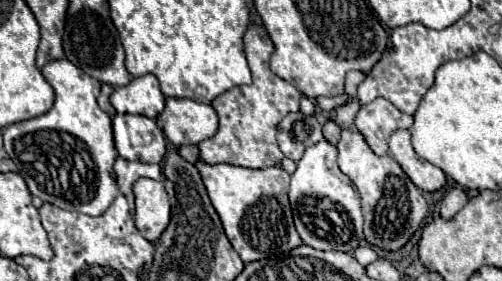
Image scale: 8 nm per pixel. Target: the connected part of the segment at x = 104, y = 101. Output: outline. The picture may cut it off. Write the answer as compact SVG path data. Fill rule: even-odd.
M102 85L102 91L100 91L100 95L98 95L98 105L100 105L100 109L104 109L110 117L114 117L116 115L116 109L110 105L110 93L114 91L114 87L112 85Z

